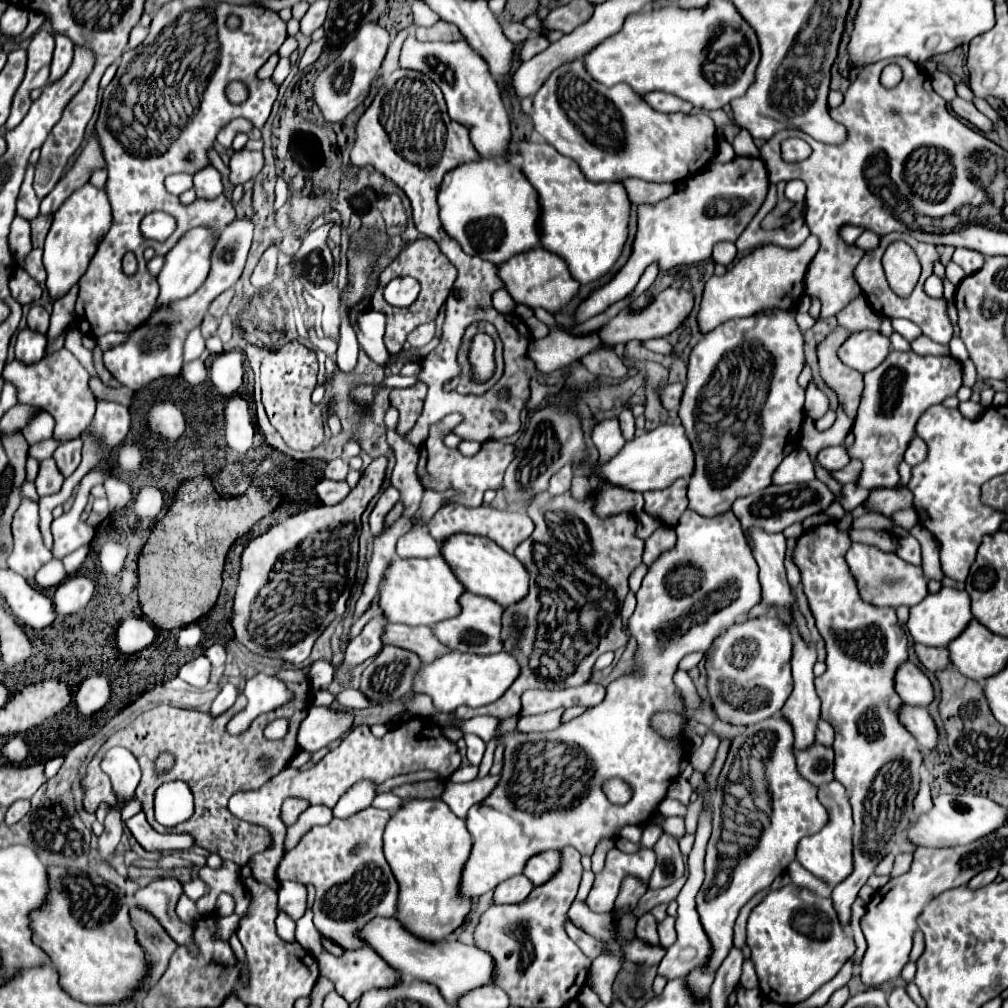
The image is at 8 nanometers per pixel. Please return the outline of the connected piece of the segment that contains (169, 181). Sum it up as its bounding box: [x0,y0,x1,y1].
[165,174,193,196]

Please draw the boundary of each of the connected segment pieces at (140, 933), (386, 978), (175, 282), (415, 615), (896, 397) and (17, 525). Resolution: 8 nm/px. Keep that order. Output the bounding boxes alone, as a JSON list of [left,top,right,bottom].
[[131,906,177,992],[317,946,401,1004],[157,226,221,308],[379,558,465,626],[847,350,963,488],[7,496,53,580]]

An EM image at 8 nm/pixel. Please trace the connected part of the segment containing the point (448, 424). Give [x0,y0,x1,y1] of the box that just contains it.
[417,414,515,506]

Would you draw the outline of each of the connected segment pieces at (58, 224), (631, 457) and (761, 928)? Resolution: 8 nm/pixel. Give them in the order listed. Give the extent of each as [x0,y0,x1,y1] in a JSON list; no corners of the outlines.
[[43,184,111,300],[593,424,695,492],[747,884,855,1006]]

